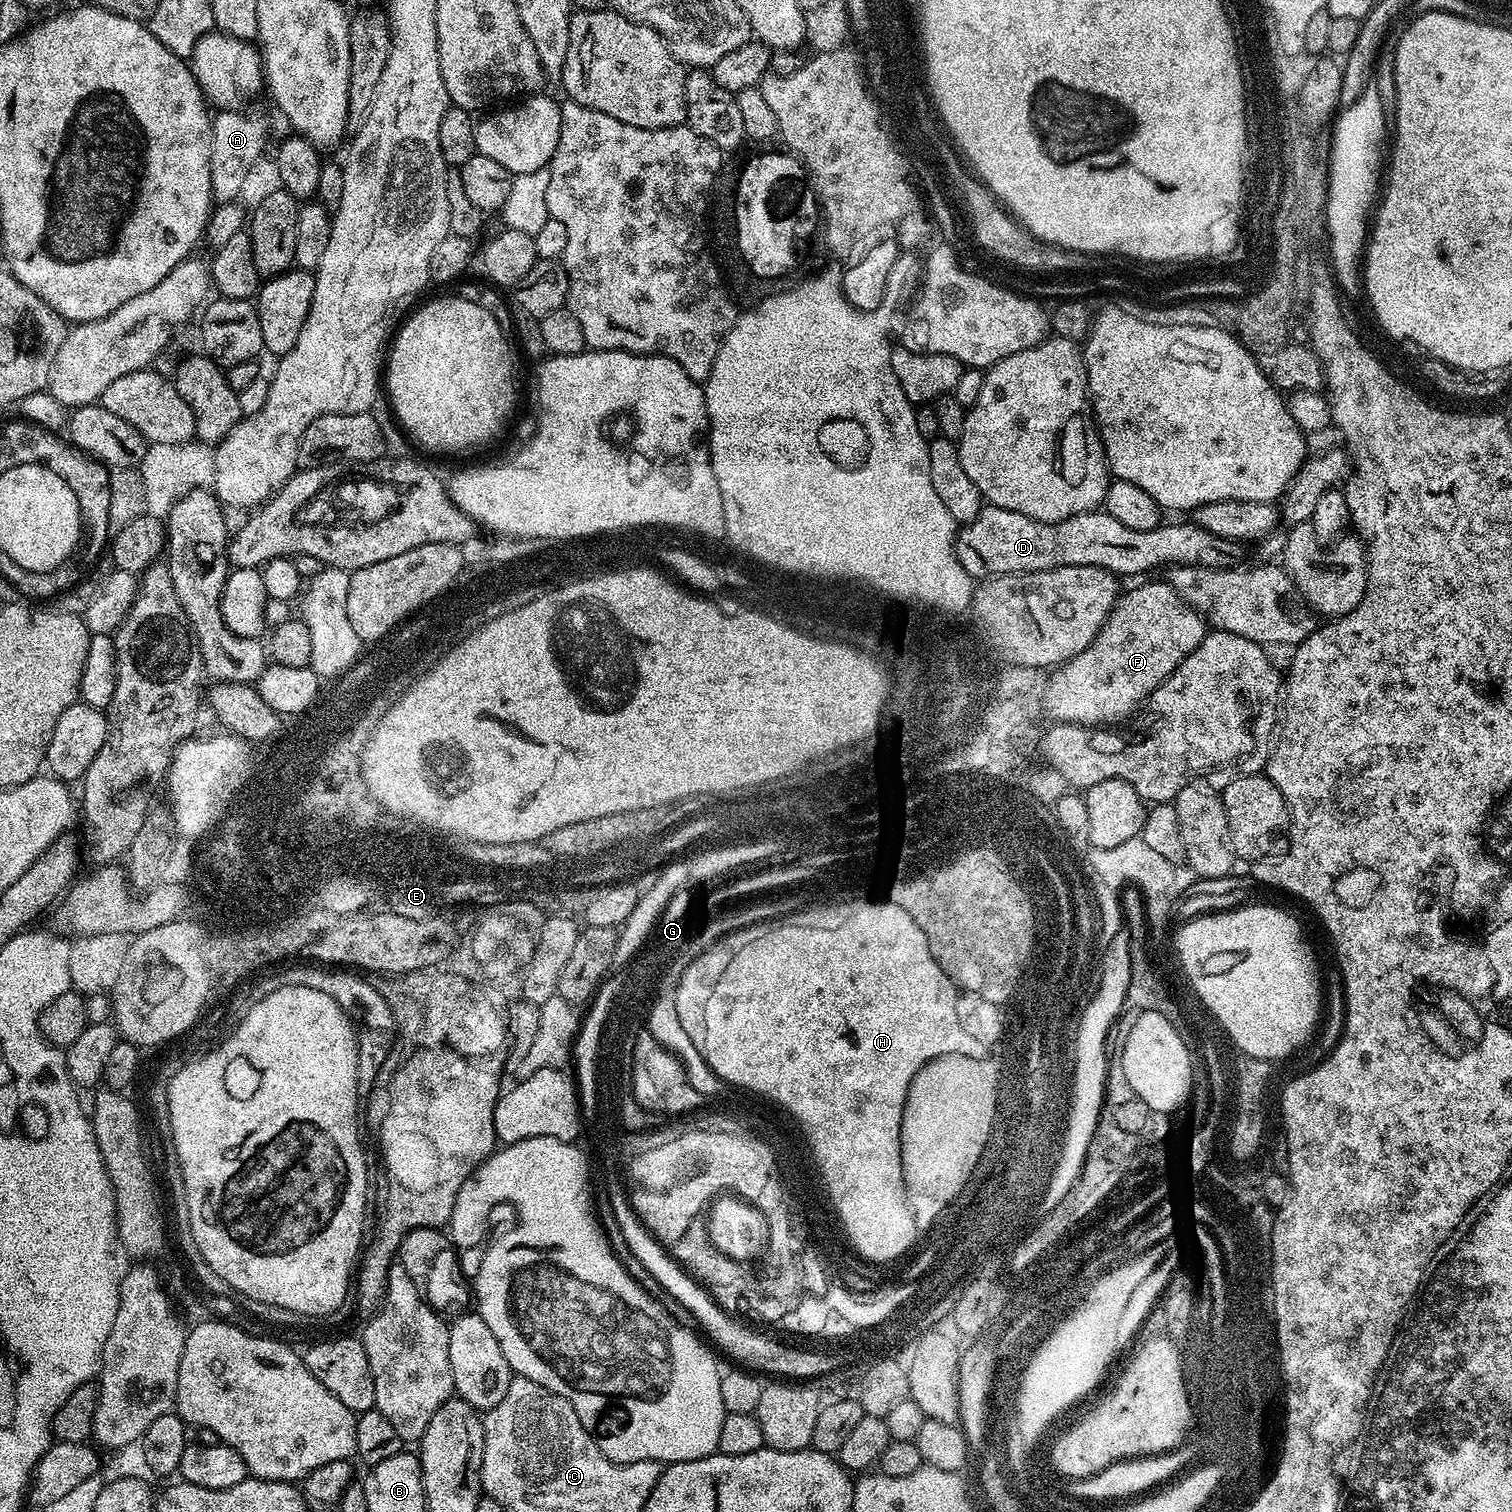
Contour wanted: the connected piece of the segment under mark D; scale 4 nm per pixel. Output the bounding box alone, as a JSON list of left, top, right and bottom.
[956,506,1237,578]

